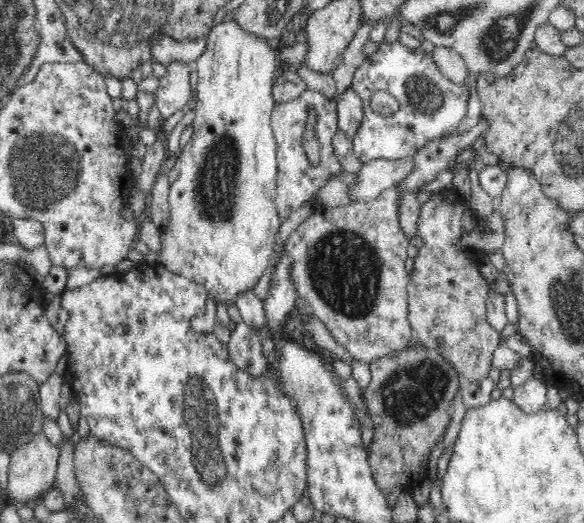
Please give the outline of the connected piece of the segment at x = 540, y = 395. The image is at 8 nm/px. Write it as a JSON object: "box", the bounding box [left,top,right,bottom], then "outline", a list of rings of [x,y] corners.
{"box":[513,378,548,414],"outline":[[[538,378],[527,379],[513,388],[513,403],[526,414],[539,413],[547,406],[548,382]]]}

